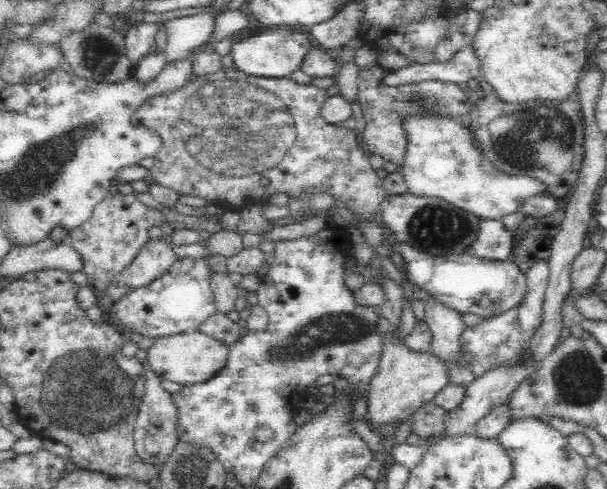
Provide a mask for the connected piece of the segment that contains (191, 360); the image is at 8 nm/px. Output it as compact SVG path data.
M200 331L180 332L171 336L162 336L155 339L154 344L148 349L147 360L154 371L158 372L163 379L176 383L197 384L212 379L220 369L224 369L230 346L218 338Z

